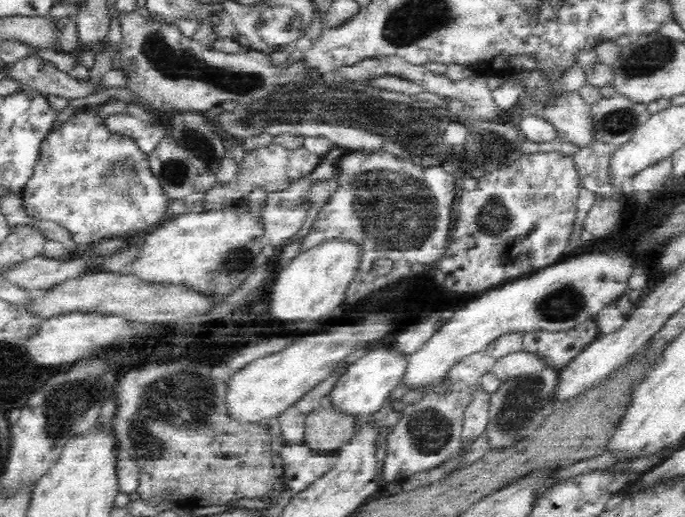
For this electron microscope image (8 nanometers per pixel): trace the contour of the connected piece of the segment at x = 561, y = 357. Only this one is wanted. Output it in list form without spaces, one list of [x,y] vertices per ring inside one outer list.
[[[594,319],[581,322],[577,327],[563,331],[530,331],[524,333],[524,348],[530,352],[539,352],[562,365],[588,345],[597,332]]]

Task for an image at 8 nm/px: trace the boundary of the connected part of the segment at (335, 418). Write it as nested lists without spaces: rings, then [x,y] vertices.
[[[315,409],[306,416],[302,446],[315,455],[339,452],[356,435],[355,420],[330,409]]]

